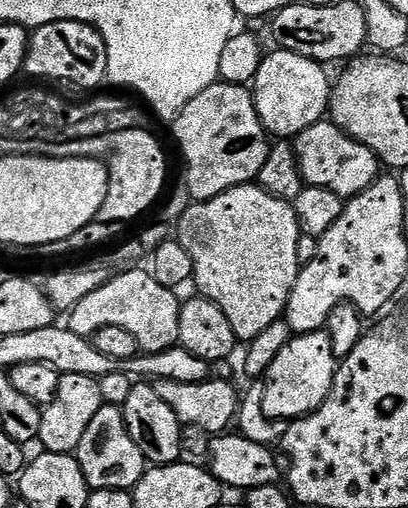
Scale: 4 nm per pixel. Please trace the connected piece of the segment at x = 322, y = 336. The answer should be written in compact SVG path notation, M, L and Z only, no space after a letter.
M325 330L297 334L283 346L263 378L265 387L262 416L273 421L297 420L318 409L330 394L338 358L332 351L331 337Z

